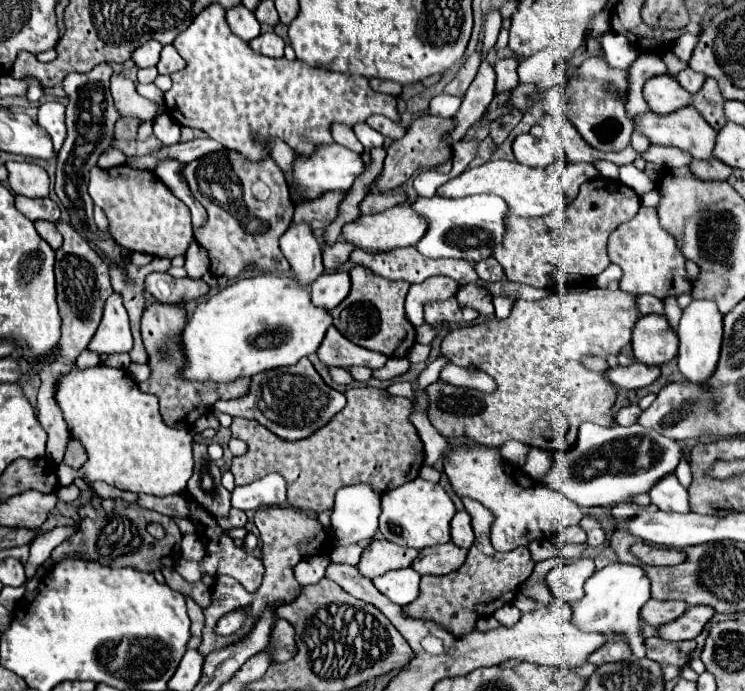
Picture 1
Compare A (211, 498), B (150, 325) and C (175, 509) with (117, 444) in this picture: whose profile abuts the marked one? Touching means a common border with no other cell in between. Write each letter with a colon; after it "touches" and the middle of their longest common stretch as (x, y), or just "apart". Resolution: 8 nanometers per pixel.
A: touches (194, 465)
B: touches (159, 409)
C: touches (157, 495)

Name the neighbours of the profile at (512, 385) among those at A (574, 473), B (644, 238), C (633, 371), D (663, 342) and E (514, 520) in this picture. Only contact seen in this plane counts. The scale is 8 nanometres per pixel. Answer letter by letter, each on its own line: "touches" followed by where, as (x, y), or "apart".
A: touches (577, 433)
B: touches (627, 292)
C: touches (610, 380)
D: touches (632, 329)
E: touches (485, 446)

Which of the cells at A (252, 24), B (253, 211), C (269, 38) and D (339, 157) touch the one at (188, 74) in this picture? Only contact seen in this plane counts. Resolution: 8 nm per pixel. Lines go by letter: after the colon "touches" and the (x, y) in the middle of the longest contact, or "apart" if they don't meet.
A: touches (231, 30)
B: touches (246, 156)
C: touches (261, 53)
D: touches (316, 150)

